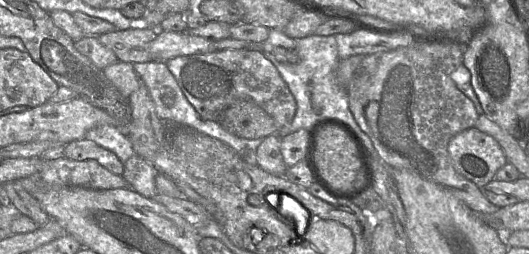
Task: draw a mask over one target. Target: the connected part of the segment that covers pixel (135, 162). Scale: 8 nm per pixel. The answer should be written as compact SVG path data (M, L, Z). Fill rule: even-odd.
M136 154L130 157L124 165L122 176L131 185L132 190L146 198L153 198L157 194L158 170Z

